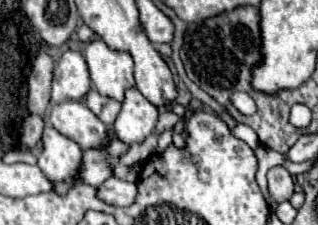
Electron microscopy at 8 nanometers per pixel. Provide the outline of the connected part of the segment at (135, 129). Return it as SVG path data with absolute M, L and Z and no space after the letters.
M128 88L122 110L114 122L118 138L122 138L126 144L142 142L154 132L156 122L158 108L150 100L146 100L138 88Z

